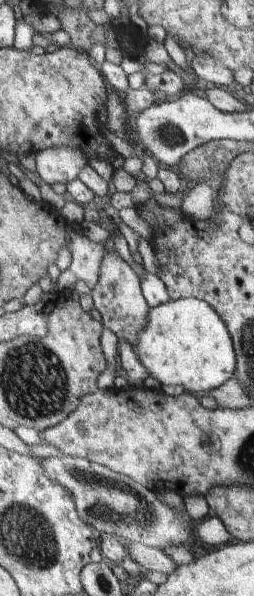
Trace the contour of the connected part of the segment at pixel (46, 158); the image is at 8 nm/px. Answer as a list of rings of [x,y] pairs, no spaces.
[[[50,147],[50,149],[44,149],[36,155],[37,161],[37,173],[41,179],[49,185],[56,185],[56,183],[64,184],[67,186],[72,181],[79,179],[80,173],[89,164],[89,158],[82,149],[76,147]]]

